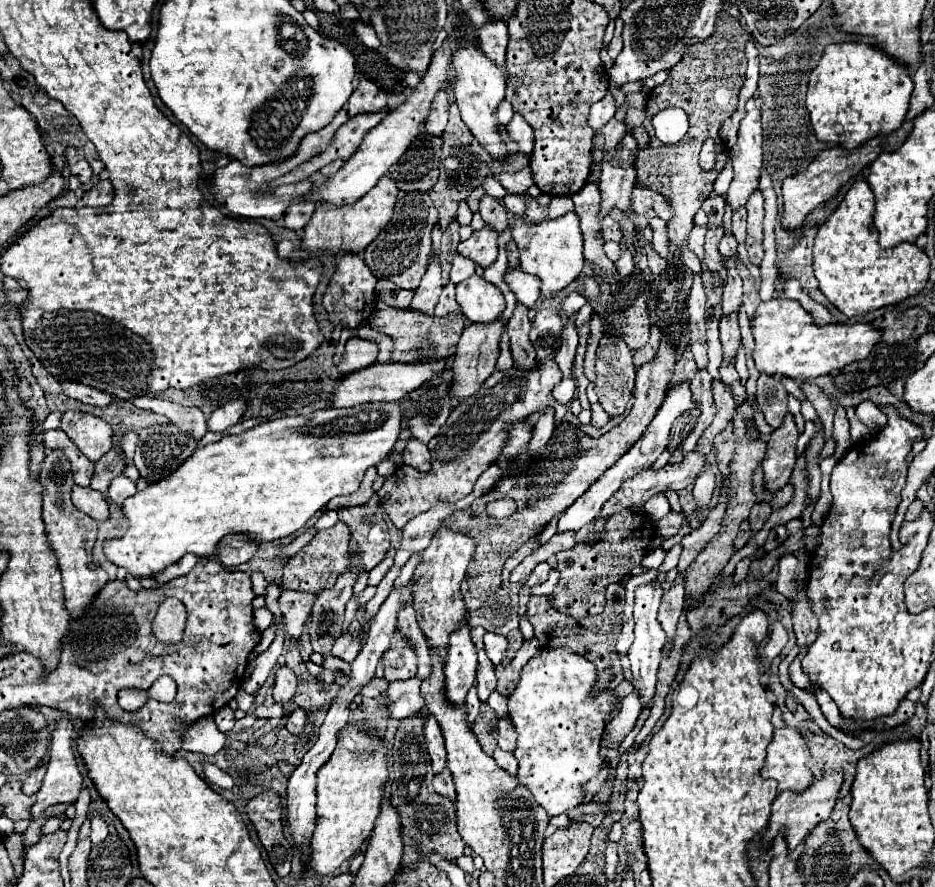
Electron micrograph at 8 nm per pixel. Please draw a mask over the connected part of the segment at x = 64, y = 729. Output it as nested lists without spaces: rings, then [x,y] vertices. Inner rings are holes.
[[[62,718],[54,732],[52,732],[52,744],[50,744],[50,762],[48,762],[48,772],[46,772],[46,778],[42,782],[42,788],[38,790],[36,794],[36,802],[32,806],[32,820],[30,820],[30,826],[28,830],[24,832],[24,848],[30,848],[30,844],[38,844],[38,840],[42,838],[42,826],[44,822],[50,818],[46,816],[44,812],[50,808],[50,806],[56,806],[56,804],[74,804],[78,800],[78,794],[80,794],[80,788],[82,788],[82,776],[78,772],[78,766],[76,766],[76,756],[74,756],[74,726],[70,720]]]

